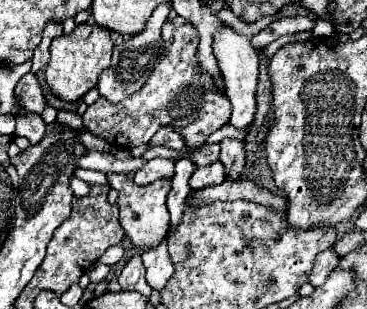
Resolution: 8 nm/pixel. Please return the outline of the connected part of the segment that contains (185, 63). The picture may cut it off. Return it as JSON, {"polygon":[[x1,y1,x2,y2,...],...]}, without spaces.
{"polygon":[[176,16,162,26,164,56,152,70,146,84,118,104,98,98,84,114,84,128,94,136,104,138,112,146,142,146,162,126,170,126,184,138,186,148,200,148,206,138,228,124,230,100,222,92,214,92,214,80,198,68,198,30,184,18]]}

